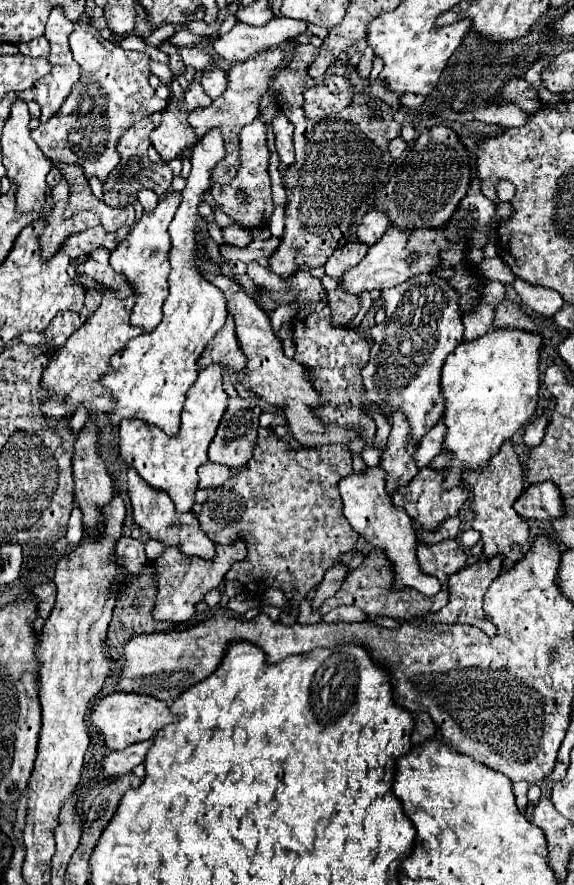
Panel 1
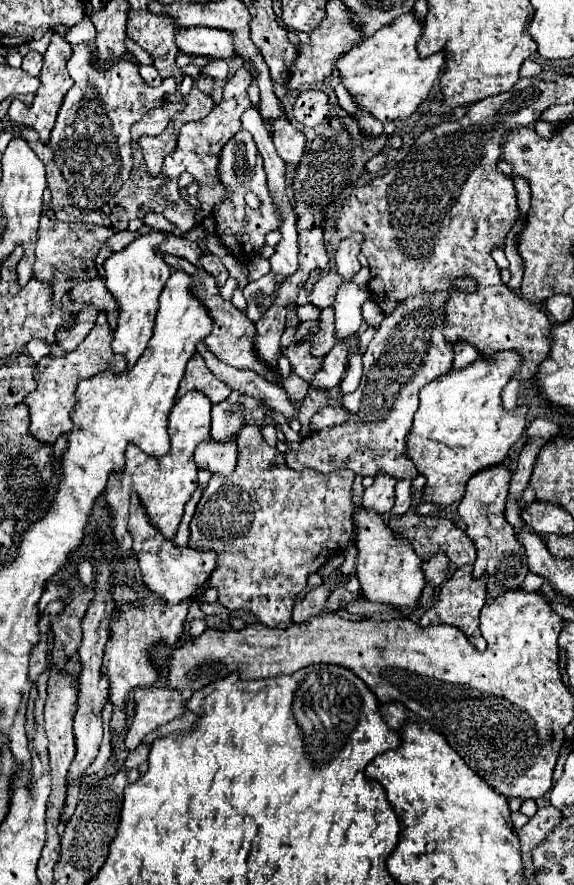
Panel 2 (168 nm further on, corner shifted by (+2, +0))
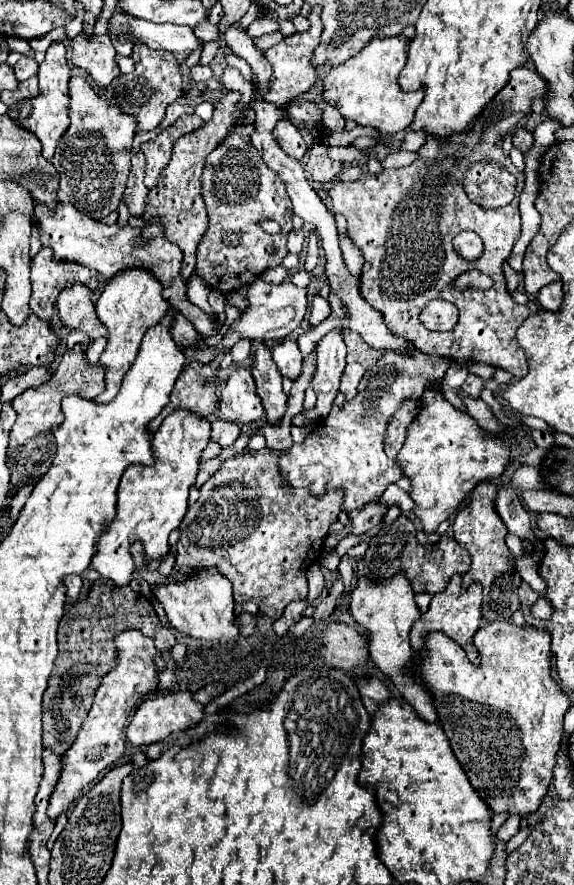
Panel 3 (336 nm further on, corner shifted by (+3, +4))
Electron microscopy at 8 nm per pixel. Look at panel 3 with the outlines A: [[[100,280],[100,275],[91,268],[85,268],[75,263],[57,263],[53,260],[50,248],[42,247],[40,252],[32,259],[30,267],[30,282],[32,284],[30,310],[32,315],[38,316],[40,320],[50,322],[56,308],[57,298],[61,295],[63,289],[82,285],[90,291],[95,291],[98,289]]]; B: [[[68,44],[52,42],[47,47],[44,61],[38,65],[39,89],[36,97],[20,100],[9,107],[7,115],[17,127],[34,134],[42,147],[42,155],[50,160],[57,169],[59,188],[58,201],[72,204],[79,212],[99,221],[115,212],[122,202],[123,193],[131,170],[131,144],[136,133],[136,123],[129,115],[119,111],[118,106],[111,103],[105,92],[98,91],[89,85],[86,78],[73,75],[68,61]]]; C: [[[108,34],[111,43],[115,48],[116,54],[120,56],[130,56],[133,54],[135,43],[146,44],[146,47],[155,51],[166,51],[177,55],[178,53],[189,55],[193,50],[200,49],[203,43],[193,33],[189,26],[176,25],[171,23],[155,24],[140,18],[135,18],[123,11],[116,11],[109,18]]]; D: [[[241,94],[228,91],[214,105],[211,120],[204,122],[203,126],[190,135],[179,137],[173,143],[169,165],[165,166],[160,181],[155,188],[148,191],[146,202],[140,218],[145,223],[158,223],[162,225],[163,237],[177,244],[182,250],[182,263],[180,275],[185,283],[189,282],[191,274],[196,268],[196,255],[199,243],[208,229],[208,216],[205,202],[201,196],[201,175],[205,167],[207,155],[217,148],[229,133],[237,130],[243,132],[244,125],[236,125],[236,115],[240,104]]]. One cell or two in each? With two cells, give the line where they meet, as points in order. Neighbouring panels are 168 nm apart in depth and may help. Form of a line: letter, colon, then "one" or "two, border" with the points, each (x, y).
A: one
B: two, border (73, 75), (68, 82), (69, 121), (58, 139), (51, 160)
C: one
D: one

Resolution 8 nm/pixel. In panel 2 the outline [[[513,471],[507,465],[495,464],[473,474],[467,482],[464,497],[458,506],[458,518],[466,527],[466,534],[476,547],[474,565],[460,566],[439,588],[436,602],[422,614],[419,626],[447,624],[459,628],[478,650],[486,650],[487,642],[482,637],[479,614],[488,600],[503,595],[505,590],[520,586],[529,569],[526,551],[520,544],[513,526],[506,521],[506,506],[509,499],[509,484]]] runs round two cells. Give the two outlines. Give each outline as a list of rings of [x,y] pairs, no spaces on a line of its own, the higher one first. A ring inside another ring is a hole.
[[[495,464],[473,474],[467,482],[464,497],[458,506],[458,518],[466,527],[466,534],[476,547],[477,558],[474,561],[472,575],[487,575],[487,599],[503,595],[505,590],[520,586],[529,569],[526,551],[520,544],[513,526],[506,521],[506,506],[509,499],[509,484],[513,471],[507,465]]]
[[[465,565],[457,568],[456,572],[447,578],[439,588],[436,602],[429,608],[428,612],[422,614],[419,626],[429,626],[429,624],[447,624],[459,628],[465,636],[470,639],[473,646],[478,650],[486,650],[487,642],[482,637],[479,624],[479,614],[487,599],[487,575],[474,577],[472,575],[473,565]]]

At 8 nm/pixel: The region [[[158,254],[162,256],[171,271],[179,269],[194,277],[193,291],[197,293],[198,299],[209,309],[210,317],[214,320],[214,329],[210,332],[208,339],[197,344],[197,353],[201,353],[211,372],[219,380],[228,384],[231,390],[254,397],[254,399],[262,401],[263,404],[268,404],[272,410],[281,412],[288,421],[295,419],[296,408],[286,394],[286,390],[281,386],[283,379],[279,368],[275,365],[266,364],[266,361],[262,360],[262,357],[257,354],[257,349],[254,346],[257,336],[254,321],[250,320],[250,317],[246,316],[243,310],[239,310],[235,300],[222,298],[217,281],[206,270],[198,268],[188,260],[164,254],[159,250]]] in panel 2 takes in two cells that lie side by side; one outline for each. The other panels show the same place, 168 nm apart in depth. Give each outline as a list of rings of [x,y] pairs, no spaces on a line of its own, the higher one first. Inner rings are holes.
[[[159,250],[158,254],[162,256],[171,271],[179,269],[190,273],[190,276],[194,277],[193,291],[197,293],[198,299],[209,309],[210,317],[214,320],[214,329],[210,332],[210,336],[208,336],[208,339],[204,343],[210,352],[216,356],[216,359],[222,361],[223,364],[233,366],[233,368],[248,369],[256,372],[258,376],[262,376],[262,379],[268,380],[268,382],[273,384],[281,385],[283,379],[279,368],[275,365],[266,364],[266,361],[262,360],[262,357],[257,354],[257,349],[254,346],[255,337],[257,336],[254,321],[250,320],[250,317],[246,316],[243,310],[239,310],[235,300],[222,298],[220,287],[217,286],[217,281],[214,276],[211,276],[206,270],[198,268],[198,266],[188,260],[171,256],[170,254],[164,254]]]
[[[205,343],[197,344],[197,353],[201,353],[203,360],[214,375],[230,386],[233,391],[254,397],[263,404],[268,404],[272,410],[281,412],[288,421],[295,419],[296,408],[291,402],[286,390],[279,384],[273,384],[262,379],[256,372],[248,369],[233,368],[216,359]]]

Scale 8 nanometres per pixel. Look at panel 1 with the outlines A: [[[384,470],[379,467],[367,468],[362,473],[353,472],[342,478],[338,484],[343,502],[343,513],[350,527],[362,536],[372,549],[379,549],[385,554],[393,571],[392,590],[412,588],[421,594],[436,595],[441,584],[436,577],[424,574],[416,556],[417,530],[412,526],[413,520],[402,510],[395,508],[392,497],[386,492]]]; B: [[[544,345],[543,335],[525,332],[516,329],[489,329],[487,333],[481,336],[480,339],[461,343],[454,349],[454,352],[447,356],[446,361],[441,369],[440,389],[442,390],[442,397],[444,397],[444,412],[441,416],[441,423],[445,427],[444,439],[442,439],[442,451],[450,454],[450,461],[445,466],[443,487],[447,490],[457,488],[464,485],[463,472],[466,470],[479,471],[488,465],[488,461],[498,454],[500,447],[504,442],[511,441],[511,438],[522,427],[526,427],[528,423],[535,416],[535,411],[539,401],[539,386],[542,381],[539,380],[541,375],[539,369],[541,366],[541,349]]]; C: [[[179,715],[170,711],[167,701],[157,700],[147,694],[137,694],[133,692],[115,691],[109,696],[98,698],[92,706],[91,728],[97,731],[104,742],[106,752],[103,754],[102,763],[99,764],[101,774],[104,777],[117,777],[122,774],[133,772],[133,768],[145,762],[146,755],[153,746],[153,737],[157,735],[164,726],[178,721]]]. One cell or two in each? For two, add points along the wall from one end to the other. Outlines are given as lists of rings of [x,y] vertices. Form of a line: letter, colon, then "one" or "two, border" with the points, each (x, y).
A: one
B: one
C: two, border (152, 739), (137, 741), (124, 749), (106, 750)

